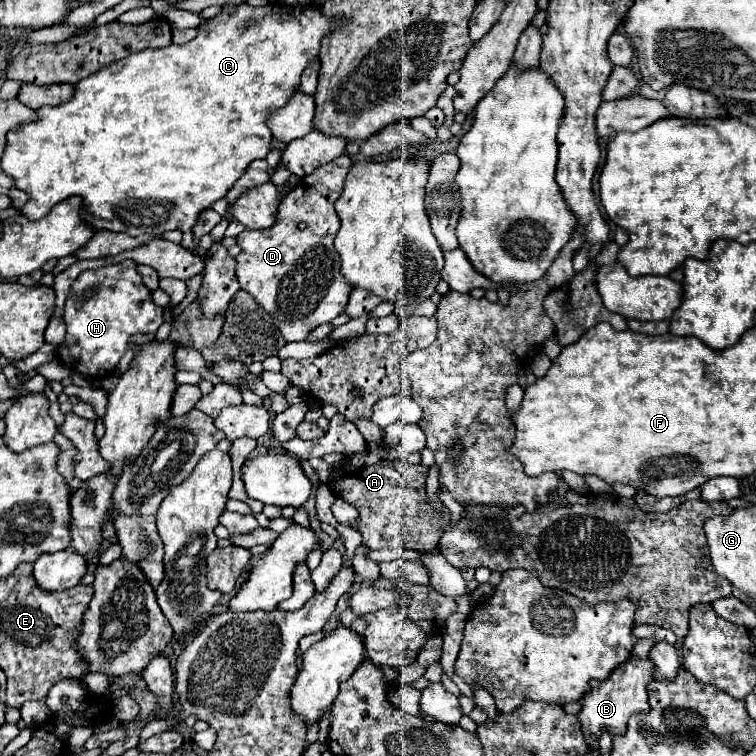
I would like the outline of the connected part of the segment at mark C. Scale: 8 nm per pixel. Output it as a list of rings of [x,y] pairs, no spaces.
[[[248,3],[224,5],[216,17],[212,17],[212,19],[204,21],[204,25],[200,25],[198,35],[192,41],[188,41],[184,45],[168,45],[164,49],[144,49],[136,55],[130,55],[128,59],[120,59],[108,67],[102,67],[100,71],[96,71],[96,75],[90,75],[88,79],[82,79],[80,83],[76,83],[76,93],[70,101],[66,101],[58,107],[38,109],[38,119],[34,123],[28,123],[22,129],[8,135],[6,151],[2,155],[2,169],[6,175],[14,177],[16,187],[30,193],[30,201],[26,203],[22,213],[26,213],[28,219],[36,221],[36,219],[48,215],[56,203],[60,203],[72,195],[80,195],[80,197],[84,197],[84,207],[86,207],[86,211],[82,209],[82,213],[86,219],[90,219],[90,223],[98,231],[108,229],[108,231],[128,233],[132,237],[142,237],[144,233],[160,237],[168,229],[180,229],[180,231],[184,231],[184,235],[192,237],[192,227],[196,225],[200,211],[212,207],[214,201],[222,199],[252,161],[264,159],[268,155],[272,133],[270,133],[270,127],[266,125],[266,121],[268,121],[270,113],[274,109],[284,107],[292,99],[292,95],[298,91],[300,75],[304,73],[308,63],[312,63],[318,57],[322,37],[328,35],[330,31],[334,31],[336,25],[346,25],[348,21],[350,19],[344,15],[328,17],[322,13],[322,9],[318,5],[312,5],[312,3],[308,3],[306,7],[302,7],[302,5],[300,7],[280,7],[280,5],[270,5],[270,3],[264,7],[252,7]]]

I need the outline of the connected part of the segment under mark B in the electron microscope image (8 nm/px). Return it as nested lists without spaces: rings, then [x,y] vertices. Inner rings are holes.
[[[630,657],[622,665],[618,665],[606,681],[592,681],[590,683],[590,693],[584,695],[582,699],[582,709],[578,713],[578,719],[582,723],[582,733],[586,737],[586,743],[592,743],[592,735],[600,739],[602,731],[608,731],[612,737],[624,735],[626,725],[630,715],[634,713],[648,713],[650,703],[648,703],[648,683],[654,679],[652,675],[654,667],[650,659],[638,659]]]

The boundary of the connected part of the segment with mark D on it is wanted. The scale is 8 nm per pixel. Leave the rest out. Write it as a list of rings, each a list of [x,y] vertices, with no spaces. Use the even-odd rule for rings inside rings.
[[[342,155],[302,177],[284,197],[284,205],[280,205],[280,223],[276,227],[264,231],[246,229],[238,235],[242,253],[236,257],[236,277],[240,287],[272,315],[286,341],[304,341],[314,327],[330,323],[348,303],[352,287],[348,287],[340,275],[340,259],[332,243],[340,229],[334,203],[342,195],[350,165],[352,159]],[[298,223],[306,227],[298,229]]]

